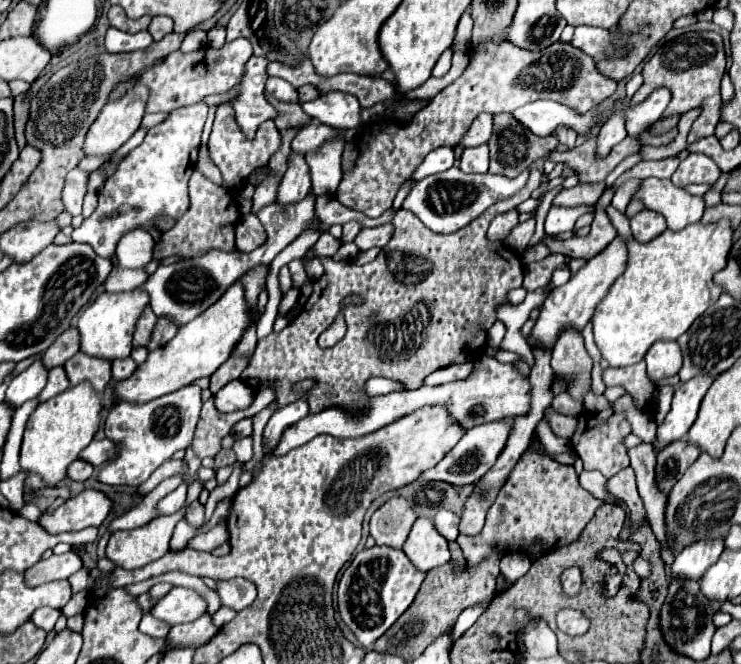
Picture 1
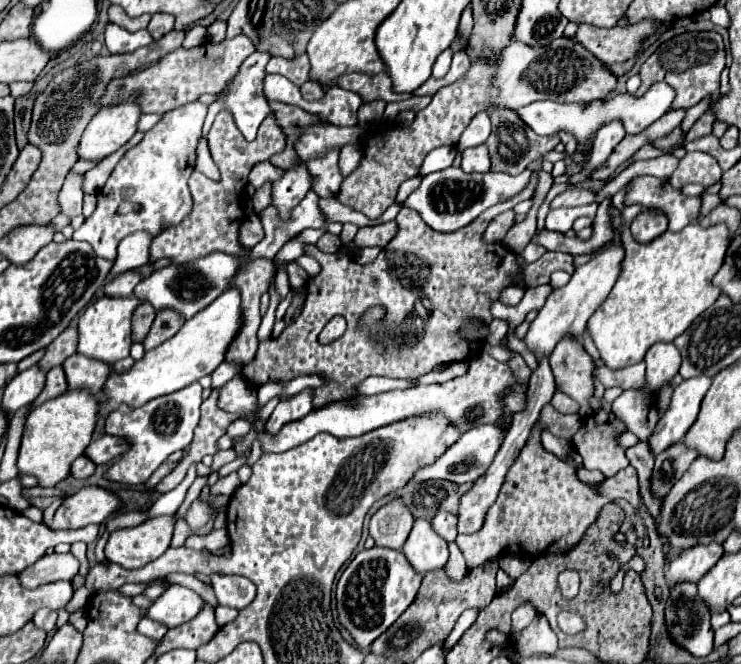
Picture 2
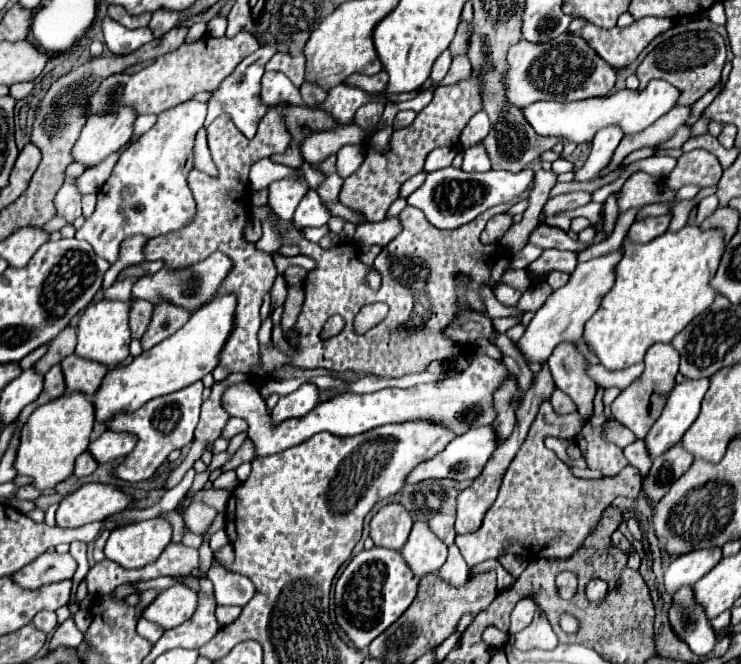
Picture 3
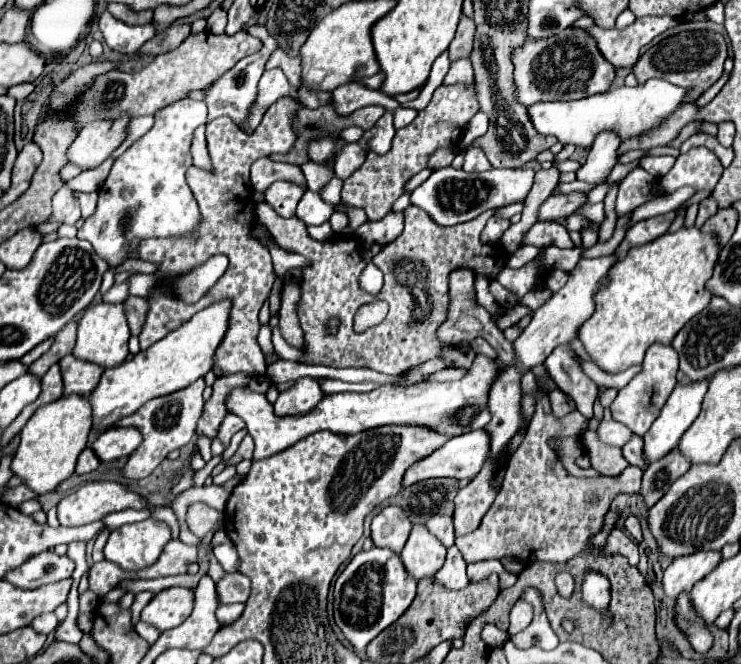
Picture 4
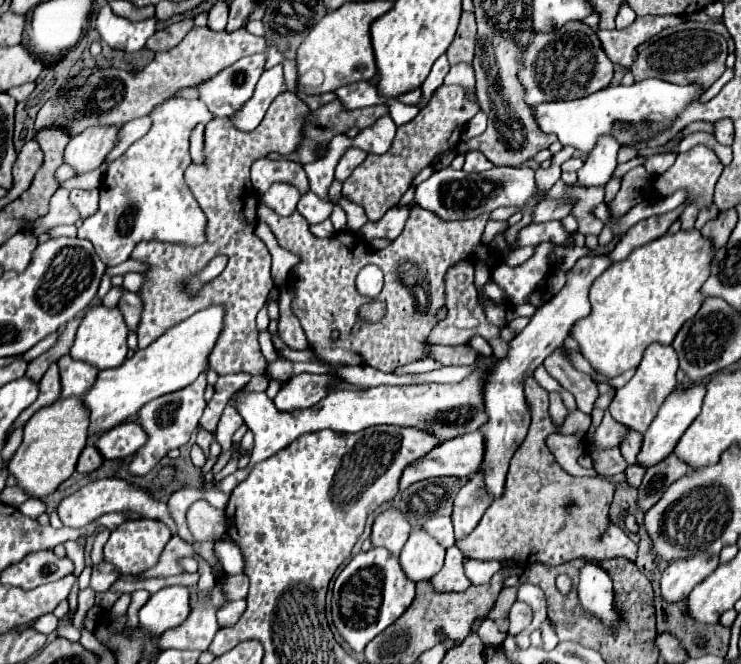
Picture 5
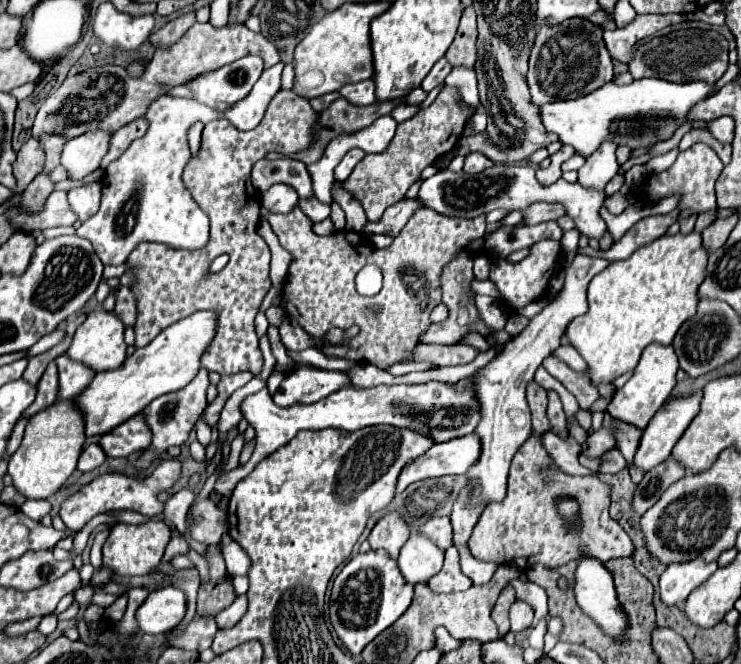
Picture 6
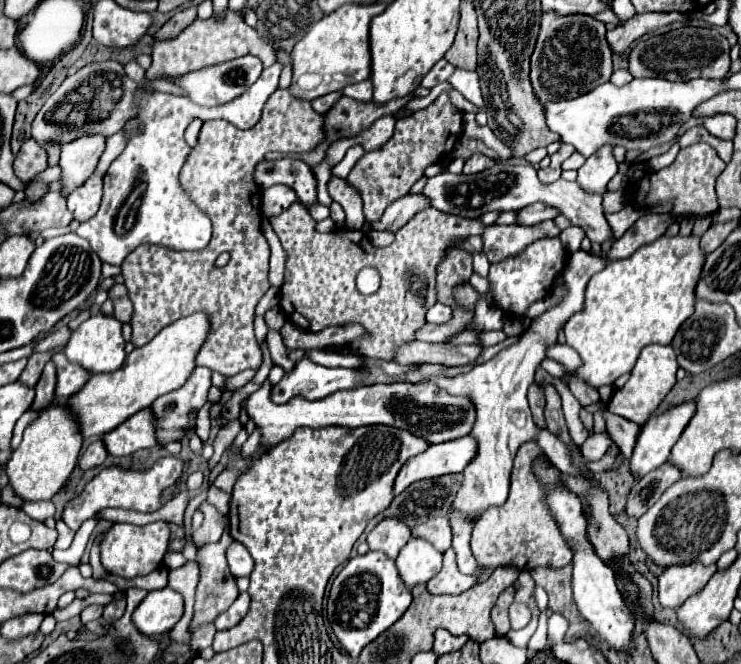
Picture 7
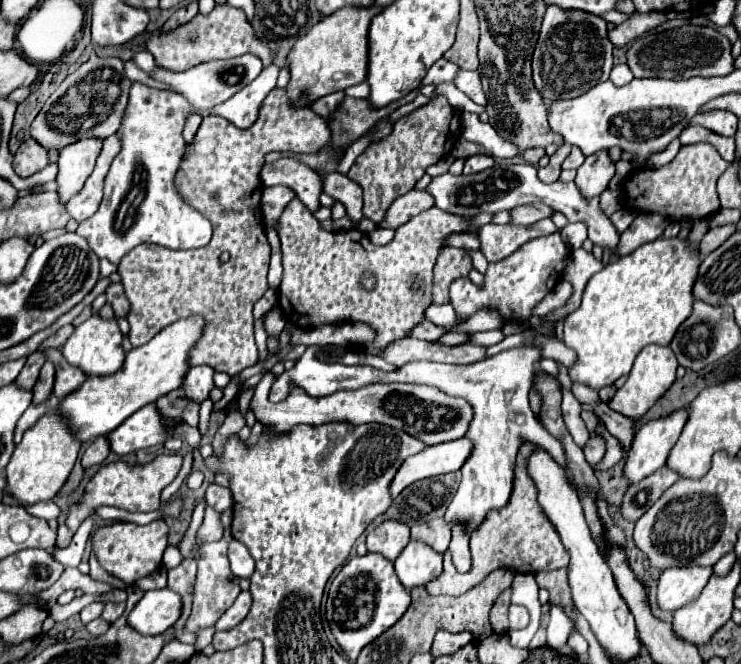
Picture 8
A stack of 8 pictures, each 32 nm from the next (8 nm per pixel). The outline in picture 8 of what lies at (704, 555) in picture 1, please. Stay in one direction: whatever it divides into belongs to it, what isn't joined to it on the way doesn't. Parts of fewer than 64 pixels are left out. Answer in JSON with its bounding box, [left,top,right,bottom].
[656,568,712,612]

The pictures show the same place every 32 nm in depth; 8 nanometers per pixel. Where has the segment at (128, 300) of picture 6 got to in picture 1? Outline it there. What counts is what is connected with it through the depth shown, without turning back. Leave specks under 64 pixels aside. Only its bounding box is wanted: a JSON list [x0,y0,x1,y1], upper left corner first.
[134,304,156,346]

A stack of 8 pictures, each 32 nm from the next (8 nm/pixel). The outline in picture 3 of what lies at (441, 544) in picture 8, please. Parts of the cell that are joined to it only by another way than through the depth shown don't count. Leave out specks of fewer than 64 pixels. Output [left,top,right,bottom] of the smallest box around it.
[428,514,456,546]

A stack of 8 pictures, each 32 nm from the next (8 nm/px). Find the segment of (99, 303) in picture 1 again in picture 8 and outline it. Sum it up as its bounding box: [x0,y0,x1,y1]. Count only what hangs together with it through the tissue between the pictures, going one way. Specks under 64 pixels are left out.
[62,316,124,376]

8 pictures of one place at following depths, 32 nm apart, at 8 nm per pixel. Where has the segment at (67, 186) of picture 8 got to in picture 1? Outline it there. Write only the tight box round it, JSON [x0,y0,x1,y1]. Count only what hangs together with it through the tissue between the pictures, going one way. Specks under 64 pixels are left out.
[82,88,148,156]

